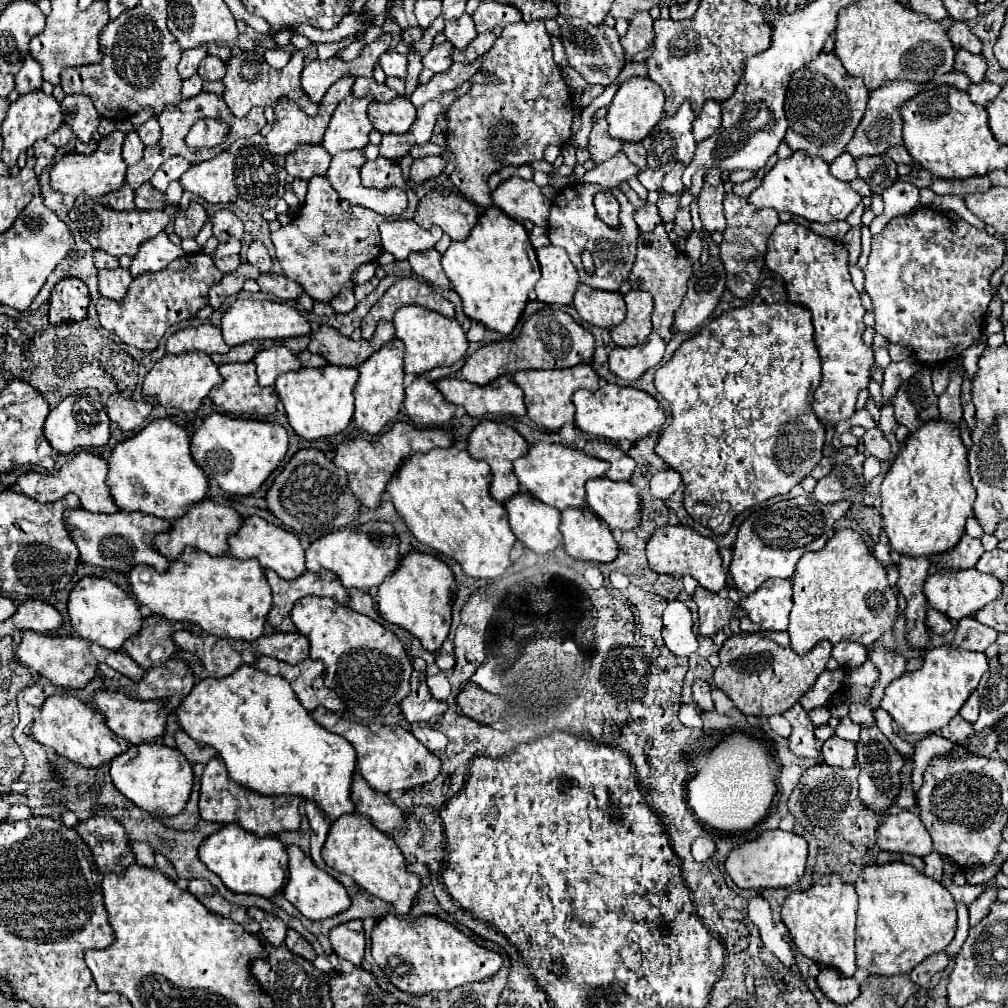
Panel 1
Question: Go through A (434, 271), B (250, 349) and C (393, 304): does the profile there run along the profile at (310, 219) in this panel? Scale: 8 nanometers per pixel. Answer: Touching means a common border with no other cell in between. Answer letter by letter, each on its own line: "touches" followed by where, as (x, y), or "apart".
A: apart
B: apart
C: apart

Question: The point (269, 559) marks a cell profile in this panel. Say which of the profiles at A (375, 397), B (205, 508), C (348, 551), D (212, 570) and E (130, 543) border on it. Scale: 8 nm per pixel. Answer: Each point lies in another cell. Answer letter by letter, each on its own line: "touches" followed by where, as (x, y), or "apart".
A: apart
B: touches (231, 535)
C: touches (304, 561)
D: touches (247, 559)
E: apart

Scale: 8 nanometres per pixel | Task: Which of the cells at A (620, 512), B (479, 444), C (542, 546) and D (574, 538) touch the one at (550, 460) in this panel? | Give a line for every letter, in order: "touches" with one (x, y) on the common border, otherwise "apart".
A: touches (584, 487)
B: touches (512, 467)
C: touches (540, 500)
D: touches (572, 507)

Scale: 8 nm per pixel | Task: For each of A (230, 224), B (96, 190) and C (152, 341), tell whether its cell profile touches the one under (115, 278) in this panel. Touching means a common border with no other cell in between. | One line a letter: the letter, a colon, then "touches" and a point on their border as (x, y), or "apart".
A: apart
B: apart
C: touches (122, 297)

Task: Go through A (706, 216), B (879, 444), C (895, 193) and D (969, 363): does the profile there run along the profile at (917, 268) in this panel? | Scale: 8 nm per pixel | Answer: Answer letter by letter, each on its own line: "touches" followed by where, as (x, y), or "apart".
A: apart
B: apart
C: touches (888, 222)
D: touches (970, 345)

